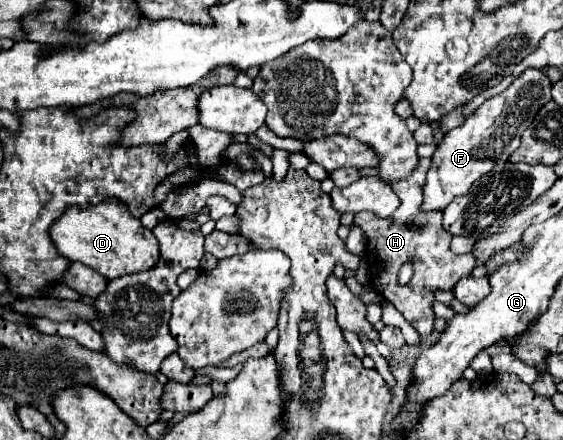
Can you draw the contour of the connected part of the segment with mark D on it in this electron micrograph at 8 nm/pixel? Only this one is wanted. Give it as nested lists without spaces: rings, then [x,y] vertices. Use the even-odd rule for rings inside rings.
[[[105,199],[89,209],[81,209],[77,205],[67,207],[63,217],[51,225],[49,235],[59,255],[69,261],[83,263],[107,279],[147,271],[159,259],[159,245],[155,235],[127,211],[127,205],[117,199]]]

